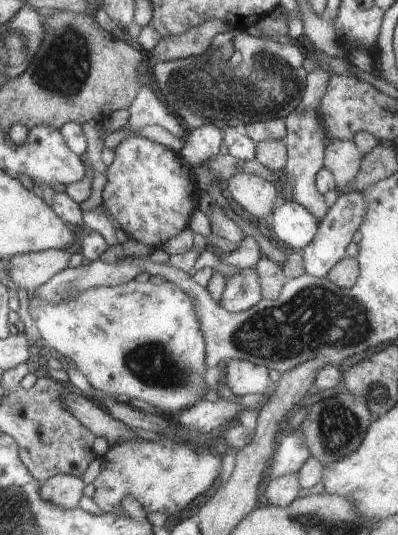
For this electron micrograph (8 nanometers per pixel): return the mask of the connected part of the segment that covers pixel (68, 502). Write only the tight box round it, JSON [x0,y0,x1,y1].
[40,473,86,509]

